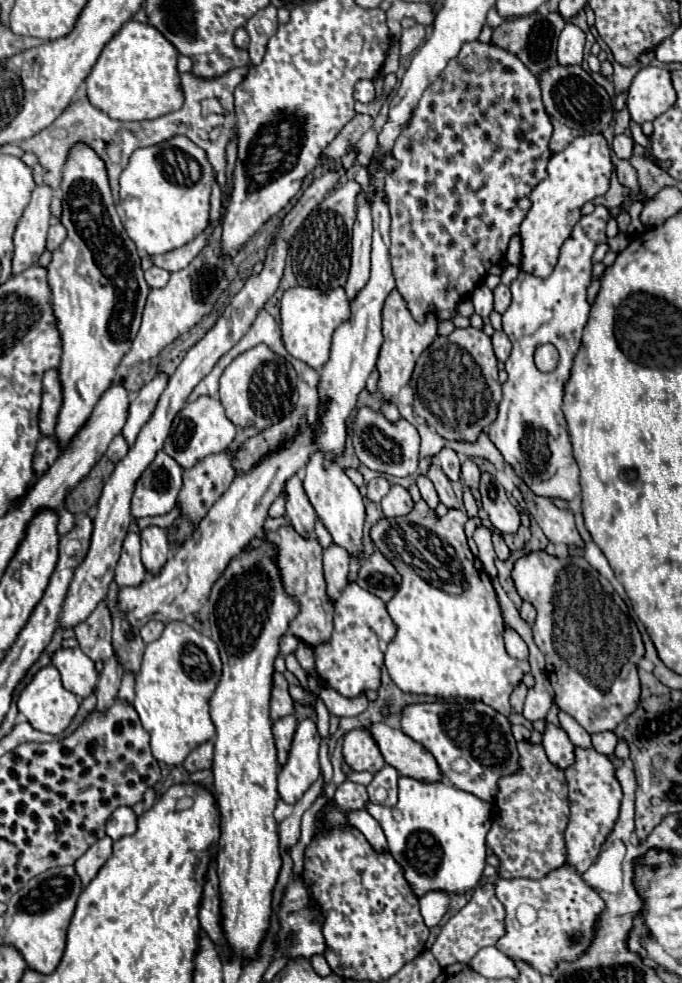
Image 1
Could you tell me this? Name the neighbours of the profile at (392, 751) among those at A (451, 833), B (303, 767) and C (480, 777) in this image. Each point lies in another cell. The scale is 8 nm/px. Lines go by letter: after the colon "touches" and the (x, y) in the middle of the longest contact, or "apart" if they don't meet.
A: touches (420, 779)
B: apart
C: touches (424, 748)

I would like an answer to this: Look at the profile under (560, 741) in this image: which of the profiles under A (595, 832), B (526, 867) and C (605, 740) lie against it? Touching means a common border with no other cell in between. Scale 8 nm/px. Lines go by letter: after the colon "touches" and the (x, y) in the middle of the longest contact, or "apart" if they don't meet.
A: touches (573, 758)
B: touches (550, 760)
C: apart

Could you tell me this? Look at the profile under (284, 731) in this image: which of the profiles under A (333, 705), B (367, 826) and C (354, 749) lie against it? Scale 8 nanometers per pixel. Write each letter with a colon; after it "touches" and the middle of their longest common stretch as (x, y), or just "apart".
A: apart
B: apart
C: apart

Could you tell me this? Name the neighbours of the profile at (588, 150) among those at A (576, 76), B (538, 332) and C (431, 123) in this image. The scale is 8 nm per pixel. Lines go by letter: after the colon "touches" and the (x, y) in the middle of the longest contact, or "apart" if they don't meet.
A: touches (575, 138)
B: touches (557, 254)
C: touches (529, 195)

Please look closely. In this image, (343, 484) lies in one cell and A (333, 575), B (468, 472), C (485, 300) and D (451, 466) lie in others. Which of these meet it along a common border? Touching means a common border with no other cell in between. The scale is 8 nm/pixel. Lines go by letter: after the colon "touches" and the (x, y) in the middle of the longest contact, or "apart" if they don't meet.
A: touches (343, 547)
B: apart
C: apart
D: apart

